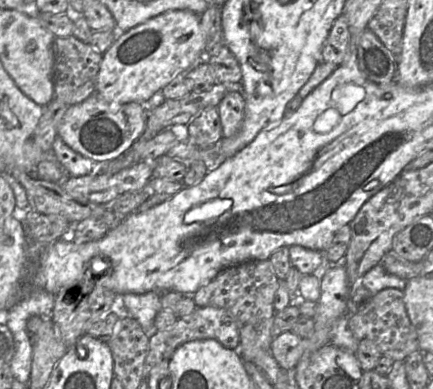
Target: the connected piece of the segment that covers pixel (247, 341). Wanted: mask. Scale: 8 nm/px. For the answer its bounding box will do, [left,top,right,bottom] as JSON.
[193,259,279,362]

